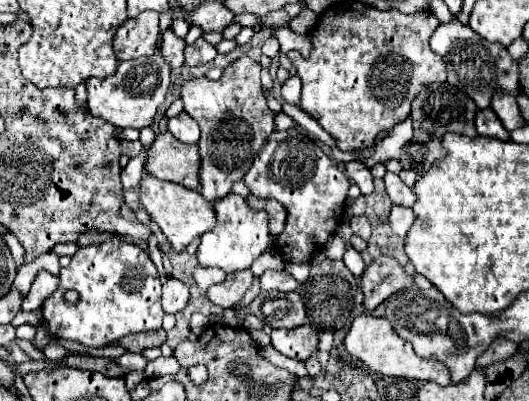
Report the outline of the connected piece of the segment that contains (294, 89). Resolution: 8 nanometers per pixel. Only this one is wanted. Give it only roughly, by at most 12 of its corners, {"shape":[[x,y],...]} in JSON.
{"shape":[[292,75],[281,86],[285,102],[299,106],[301,81]]}

